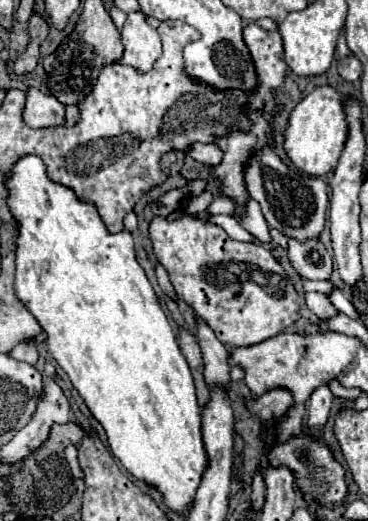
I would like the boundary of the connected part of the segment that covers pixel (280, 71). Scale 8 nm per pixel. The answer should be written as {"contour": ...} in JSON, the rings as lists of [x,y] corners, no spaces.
{"contour":[[[247,24],[243,28],[243,38],[249,52],[253,54],[253,62],[261,78],[261,90],[257,90],[253,106],[265,106],[265,102],[273,100],[273,90],[283,84],[287,72],[287,64],[283,58],[283,38],[279,30],[267,32],[257,24]]]}

